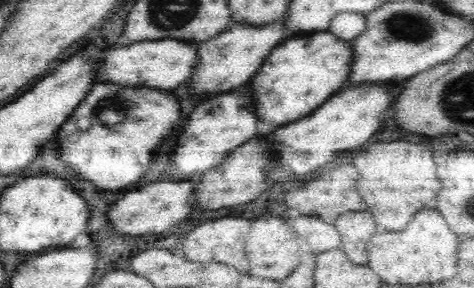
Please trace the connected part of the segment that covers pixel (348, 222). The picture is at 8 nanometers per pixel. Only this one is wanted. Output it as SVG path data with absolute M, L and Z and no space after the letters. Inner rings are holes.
M363 211L363 213L345 213L337 219L335 227L339 229L339 235L341 235L341 241L343 241L341 247L349 255L349 259L354 264L365 265L367 263L365 245L377 233L373 215L367 213L367 211Z

